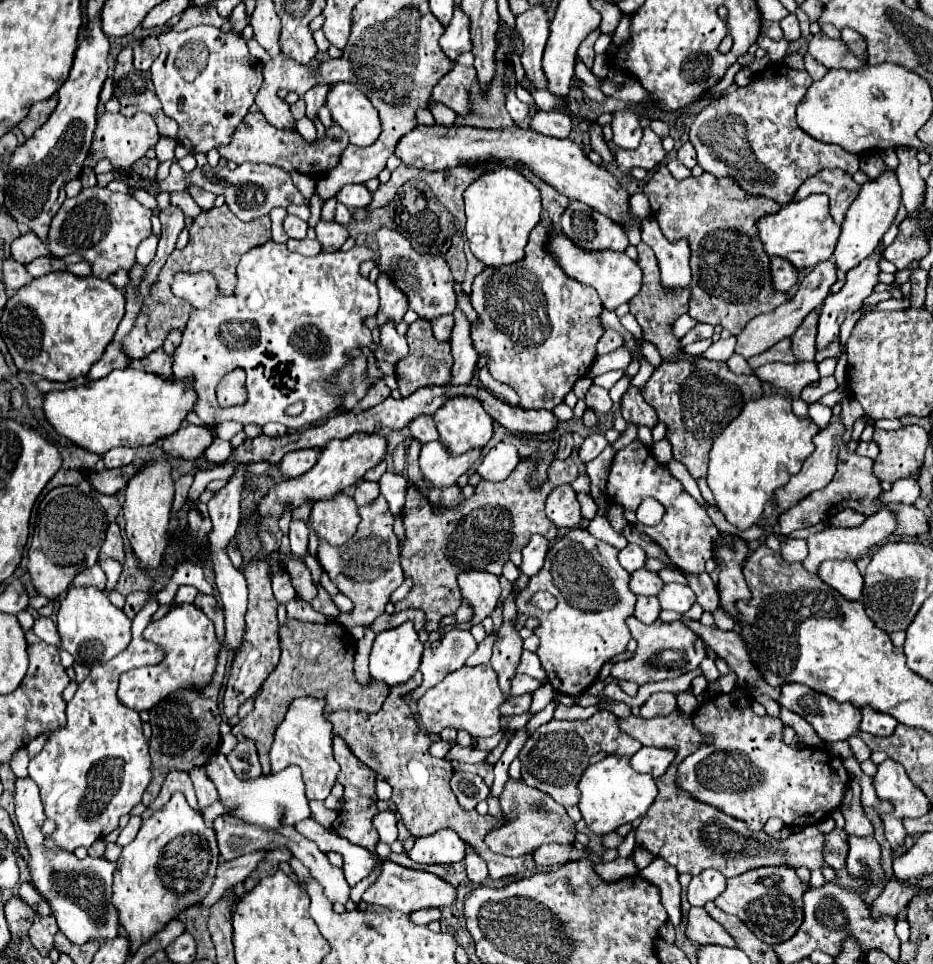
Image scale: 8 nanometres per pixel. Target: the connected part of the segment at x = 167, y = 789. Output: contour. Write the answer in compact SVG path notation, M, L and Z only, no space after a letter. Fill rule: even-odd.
M170 771L170 773L168 773L168 777L166 777L166 781L164 781L164 785L162 785L162 791L160 791L160 795L156 797L156 801L150 805L150 809L154 809L154 811L160 809L164 803L168 803L168 799L170 799L172 793L176 793L176 791L180 791L186 795L190 807L198 809L198 807L196 807L196 795L194 795L192 781L185 771Z

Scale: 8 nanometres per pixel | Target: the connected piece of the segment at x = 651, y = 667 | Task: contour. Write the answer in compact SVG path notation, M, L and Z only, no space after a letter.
M628 617L626 625L630 627L632 637L638 641L638 649L630 661L620 661L612 667L612 675L618 679L634 681L636 685L674 679L674 677L680 677L688 671L698 669L700 663L708 657L708 649L704 645L704 641L700 641L700 637L696 637L696 633L692 633L680 621L664 623L658 619L652 625L644 625L636 617Z

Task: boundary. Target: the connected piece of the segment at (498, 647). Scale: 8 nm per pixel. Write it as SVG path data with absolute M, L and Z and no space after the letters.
M510 595L504 601L504 623L496 631L496 643L494 643L494 653L492 653L492 661L490 661L492 669L498 675L500 689L506 697L510 697L510 681L516 675L520 655L522 655L522 637L518 635L518 631L510 623L510 619L516 617L514 597L516 595Z

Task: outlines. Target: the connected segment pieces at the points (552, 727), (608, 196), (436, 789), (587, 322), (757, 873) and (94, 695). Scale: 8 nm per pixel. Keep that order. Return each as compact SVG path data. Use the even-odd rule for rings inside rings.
M598 711L586 721L556 721L552 719L546 725L540 725L526 745L520 751L520 761L522 761L522 779L546 791L552 795L558 803L564 807L576 805L578 803L578 781L588 767L588 761L592 755L604 751L604 753L616 753L616 755L628 755L632 757L640 749L640 741L634 737L628 737L620 727L618 727L618 717L610 711Z
M454 125L454 127L414 127L402 141L396 145L394 155L406 165L416 167L422 171L444 171L456 165L476 165L476 163L510 163L510 165L524 165L534 175L538 175L544 183L552 185L558 193L584 201L586 205L594 207L602 215L614 219L620 225L628 221L628 199L630 195L618 185L614 175L594 165L588 155L570 139L556 139L544 137L536 133L532 127L510 127L510 129L478 129L468 125Z
M410 679L404 685L390 687L386 701L384 701L380 713L376 713L376 715L358 713L358 711L336 711L336 713L328 715L328 721L332 721L334 733L338 733L346 739L352 753L362 763L366 763L374 771L376 771L376 765L380 765L378 777L386 779L392 785L392 789L394 789L392 803L404 817L404 825L408 827L408 831L414 837L426 837L426 835L436 833L438 829L452 827L488 863L490 877L494 881L510 877L510 875L534 871L538 865L534 863L532 854L514 859L514 857L496 855L484 845L485 835L492 829L499 828L502 825L502 819L496 821L496 817L492 817L492 815L480 815L476 809L466 811L464 807L458 805L458 801L450 789L450 779L454 773L454 767L448 761L434 759L428 753L428 747L432 741L426 733L422 733L412 709L404 701L404 695L410 689L412 689Z
M542 223L530 235L526 245L526 257L516 265L504 265L500 269L486 267L472 285L472 307L480 315L480 325L472 325L472 341L478 353L488 353L488 369L494 379L508 383L520 395L522 409L554 409L572 391L574 383L588 375L592 361L596 359L596 343L602 337L600 311L602 303L592 287L586 287L570 279L544 251L548 231Z
M760 867L726 881L726 891L714 901L724 913L740 917L752 933L770 945L788 941L802 923L802 893L808 889L790 867Z
M164 569L164 573L156 577L150 589L152 599L132 619L132 643L128 649L106 665L92 667L66 707L68 721L64 729L56 729L42 751L30 761L28 773L40 787L46 817L56 823L56 831L46 835L46 847L58 847L70 853L76 847L90 847L94 841L112 833L118 827L118 819L142 801L142 793L152 777L148 741L142 733L138 713L120 703L116 689L120 673L142 665L154 665L164 657L160 647L142 637L142 631L158 609L156 593L170 577L170 569Z

